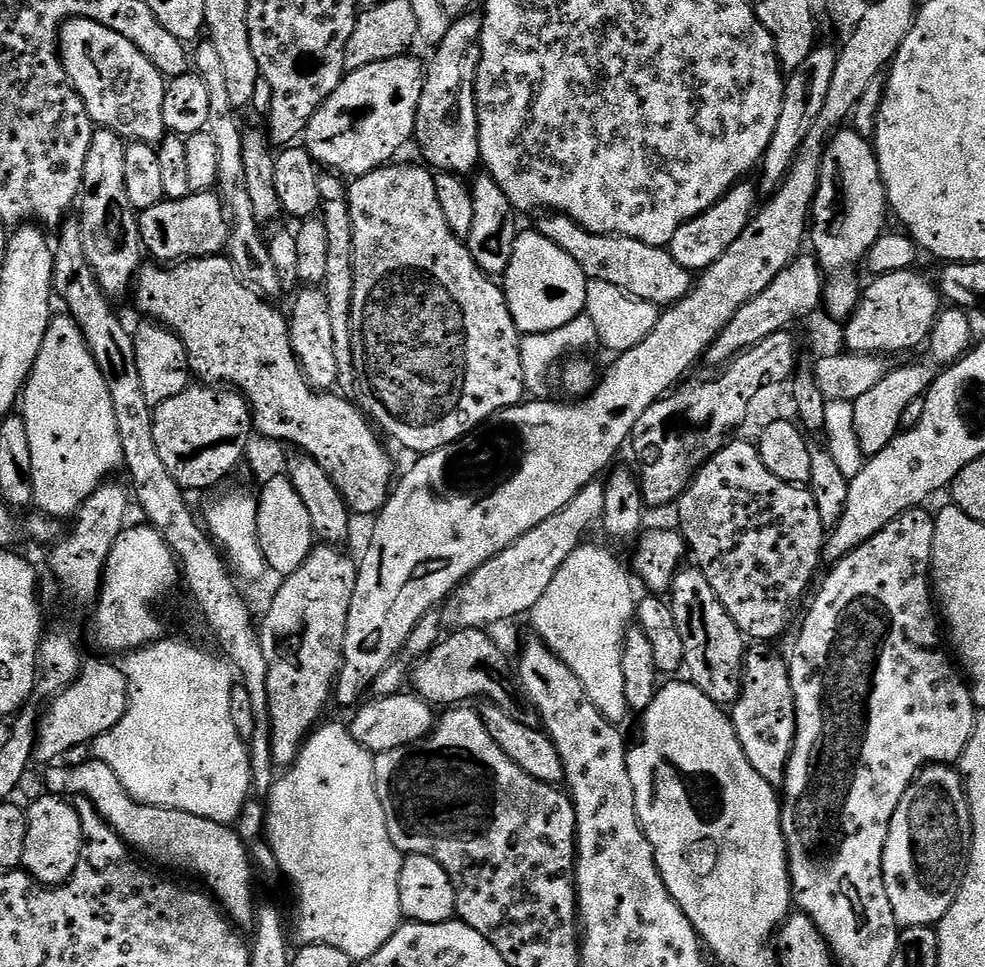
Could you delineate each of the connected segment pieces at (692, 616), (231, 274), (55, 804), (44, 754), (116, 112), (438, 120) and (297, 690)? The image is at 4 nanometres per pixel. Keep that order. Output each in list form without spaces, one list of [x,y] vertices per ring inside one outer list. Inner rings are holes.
[[[681,567],[672,580],[670,605],[677,626],[685,638],[684,663],[687,671],[692,671],[691,683],[695,684],[706,698],[715,704],[731,706],[740,697],[744,689],[744,661],[746,657],[746,637],[722,606],[714,586],[699,567]]]
[[[227,255],[205,256],[203,260],[152,267],[156,268],[141,267],[135,278],[136,308],[144,315],[141,317],[169,328],[184,343],[193,377],[208,386],[231,386],[239,390],[252,409],[252,422],[259,435],[288,446],[297,444],[301,453],[313,456],[318,466],[326,470],[330,482],[338,486],[342,498],[357,517],[375,517],[394,487],[392,460],[380,445],[376,437],[377,429],[370,423],[369,417],[365,413],[364,417],[348,401],[351,399],[328,390],[314,391],[308,383],[292,349],[289,317],[285,313],[283,316],[274,305],[264,301],[267,299],[259,291],[249,287]]]
[[[44,794],[41,800],[27,805],[28,829],[26,830],[26,854],[23,871],[45,886],[65,884],[74,874],[80,861],[80,851],[85,842],[80,816],[67,799]]]
[[[87,659],[81,667],[78,679],[66,691],[60,692],[47,708],[37,725],[37,737],[32,755],[35,765],[53,765],[61,761],[70,749],[95,741],[113,729],[128,709],[128,679],[125,678],[119,665]]]
[[[76,16],[73,20],[65,20],[60,26],[60,61],[64,63],[68,83],[72,84],[76,93],[83,98],[86,110],[96,128],[108,128],[114,134],[118,134],[125,142],[135,142],[137,144],[156,146],[164,139],[166,129],[162,118],[162,102],[166,102],[166,90],[168,89],[166,78],[154,66],[154,62],[150,62],[150,58],[146,58],[146,54],[142,54],[142,50],[138,50],[138,46],[134,46],[134,42],[130,42],[130,38],[122,38],[122,34],[110,30],[106,25],[99,24],[96,20],[87,20],[81,16]]]
[[[471,12],[459,16],[449,23],[446,37],[433,49],[433,56],[425,69],[422,98],[416,115],[414,137],[418,142],[427,165],[437,171],[452,172],[468,176],[475,167],[479,167],[480,143],[478,142],[478,118],[476,104],[477,66],[481,62],[481,31],[484,29],[483,15]]]
[[[316,546],[312,552],[302,562],[302,566],[298,570],[294,570],[289,576],[283,577],[279,581],[280,589],[272,596],[272,601],[268,604],[268,613],[261,619],[258,624],[258,635],[260,637],[260,645],[262,646],[262,654],[266,654],[266,690],[268,691],[268,713],[270,714],[270,722],[272,723],[272,762],[277,766],[291,766],[300,756],[300,752],[305,746],[310,733],[321,723],[320,715],[331,705],[334,700],[334,689],[336,686],[336,677],[340,674],[340,668],[344,664],[344,643],[346,642],[346,618],[350,614],[350,598],[354,598],[354,586],[356,585],[356,569],[358,567],[355,559],[351,560],[346,553],[340,552],[336,546]]]

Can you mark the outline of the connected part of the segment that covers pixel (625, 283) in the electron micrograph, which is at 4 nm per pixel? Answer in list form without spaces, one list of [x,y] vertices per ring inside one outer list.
[[[544,214],[535,231],[540,232],[554,246],[566,250],[574,262],[584,271],[589,280],[610,282],[610,286],[618,286],[618,290],[627,292],[636,300],[645,300],[657,306],[671,306],[686,298],[694,287],[693,273],[687,272],[669,254],[667,248],[646,246],[646,242],[638,242],[625,236],[603,236],[586,230],[569,216],[559,214]]]

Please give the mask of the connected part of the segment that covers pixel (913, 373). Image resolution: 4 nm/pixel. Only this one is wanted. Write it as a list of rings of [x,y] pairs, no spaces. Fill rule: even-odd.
[[[906,364],[898,369],[895,367],[888,372],[886,378],[882,378],[882,382],[878,382],[878,386],[872,387],[868,393],[862,394],[862,398],[858,398],[852,404],[855,416],[855,430],[865,457],[876,456],[880,450],[886,450],[886,446],[890,446],[893,438],[900,435],[904,424],[904,415],[910,406],[910,402],[921,399],[936,381],[937,375],[938,368],[935,368],[932,364]]]

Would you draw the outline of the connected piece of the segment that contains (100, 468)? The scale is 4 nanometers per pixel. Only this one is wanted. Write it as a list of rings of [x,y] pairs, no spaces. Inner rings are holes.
[[[53,315],[42,350],[38,350],[38,362],[24,385],[22,408],[23,404],[26,435],[30,437],[33,505],[46,516],[71,517],[124,462],[106,378],[102,378],[102,370],[98,370],[82,330],[71,316]]]

